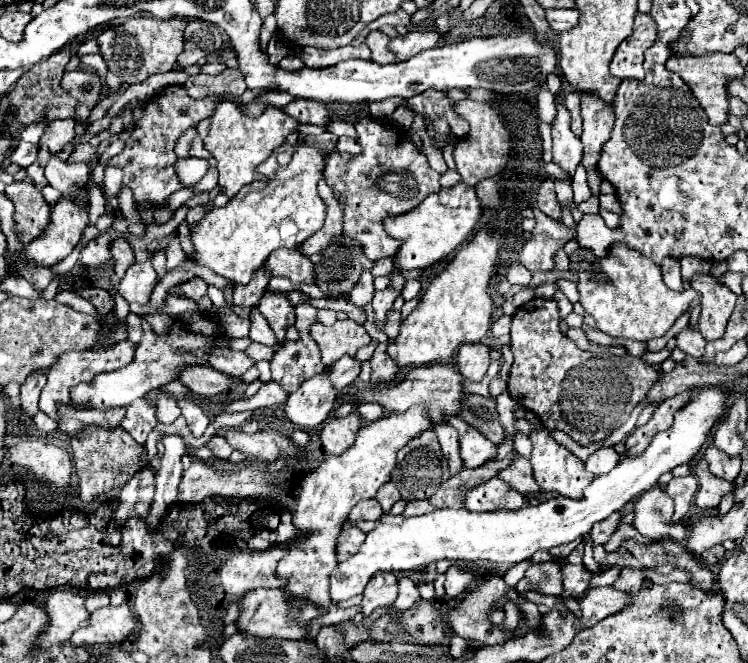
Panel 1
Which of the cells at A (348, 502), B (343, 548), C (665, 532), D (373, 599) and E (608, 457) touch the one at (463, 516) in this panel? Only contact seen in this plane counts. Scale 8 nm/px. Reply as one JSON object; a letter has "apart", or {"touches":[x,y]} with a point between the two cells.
{"A":{"touches":[329,584]},"B":{"touches":[357,552]},"C":{"touches":[646,491]},"D":{"touches":[375,574]},"E":{"touches":[611,470]}}

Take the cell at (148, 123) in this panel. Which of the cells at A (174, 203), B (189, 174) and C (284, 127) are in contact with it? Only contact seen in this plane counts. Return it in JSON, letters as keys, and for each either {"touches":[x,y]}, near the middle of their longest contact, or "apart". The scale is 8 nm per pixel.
{"A":{"touches":[173,193]},"B":{"touches":[177,174]},"C":{"touches":[215,108]}}

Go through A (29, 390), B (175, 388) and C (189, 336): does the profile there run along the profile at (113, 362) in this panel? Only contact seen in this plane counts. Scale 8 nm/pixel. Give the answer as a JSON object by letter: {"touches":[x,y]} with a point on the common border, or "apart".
{"A":{"touches":[41,390]},"B":"apart","C":{"touches":[96,375]}}

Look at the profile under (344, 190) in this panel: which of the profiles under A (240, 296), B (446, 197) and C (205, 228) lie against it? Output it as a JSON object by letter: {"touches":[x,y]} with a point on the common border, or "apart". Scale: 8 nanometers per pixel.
{"A":"apart","B":{"touches":[400,215]},"C":{"touches":[324,162]}}

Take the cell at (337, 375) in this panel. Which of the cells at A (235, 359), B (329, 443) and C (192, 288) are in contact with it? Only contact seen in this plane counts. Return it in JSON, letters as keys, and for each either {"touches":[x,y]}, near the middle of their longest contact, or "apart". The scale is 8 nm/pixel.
{"A":"apart","B":"apart","C":"apart"}

